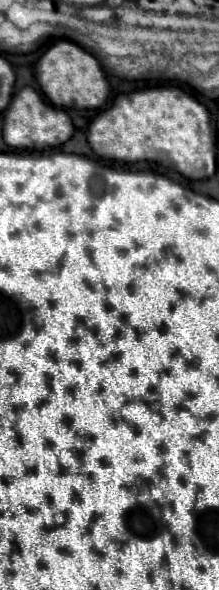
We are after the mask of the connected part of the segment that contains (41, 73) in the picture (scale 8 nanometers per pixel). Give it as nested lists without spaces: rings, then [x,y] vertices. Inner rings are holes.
[[[59,40],[37,62],[37,82],[45,96],[61,108],[101,108],[109,94],[109,84],[99,62],[81,46]]]

